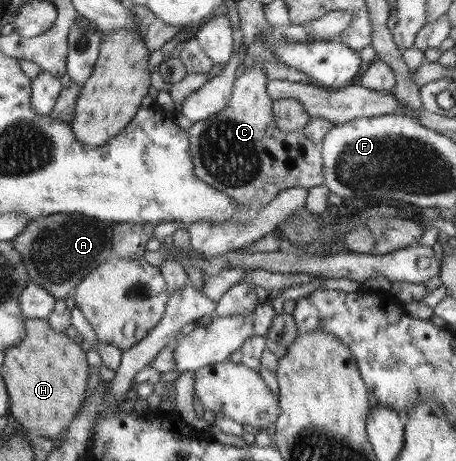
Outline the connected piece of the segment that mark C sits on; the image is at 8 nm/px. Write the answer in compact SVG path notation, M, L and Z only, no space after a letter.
M252 63L242 66L228 98L228 106L224 106L224 110L218 112L213 120L209 117L208 120L196 121L188 132L196 177L232 197L238 205L254 211L265 207L280 191L292 186L309 189L324 184L321 145L313 144L303 131L284 133L283 130L278 130L272 112L274 100L268 94L267 82L260 66L252 66Z

